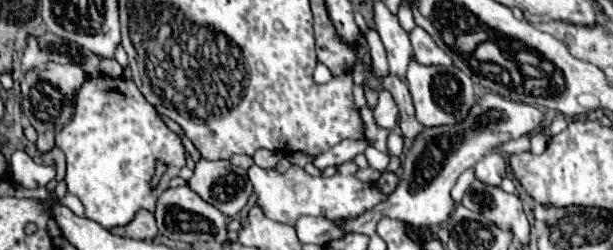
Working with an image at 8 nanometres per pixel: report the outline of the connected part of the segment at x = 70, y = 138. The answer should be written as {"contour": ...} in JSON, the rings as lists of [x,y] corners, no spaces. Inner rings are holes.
{"contour":[[[88,77],[76,93],[76,113],[72,121],[60,133],[56,133],[56,147],[62,149],[66,155],[68,167],[64,181],[68,185],[68,191],[82,201],[86,209],[84,215],[106,229],[112,229],[116,225],[128,225],[140,209],[154,213],[158,197],[168,189],[168,181],[176,177],[186,165],[186,151],[180,137],[168,129],[168,125],[160,119],[158,111],[138,91],[136,83],[126,77]],[[156,161],[164,161],[168,169],[162,175],[158,189],[152,191],[150,177],[156,171]]]}

